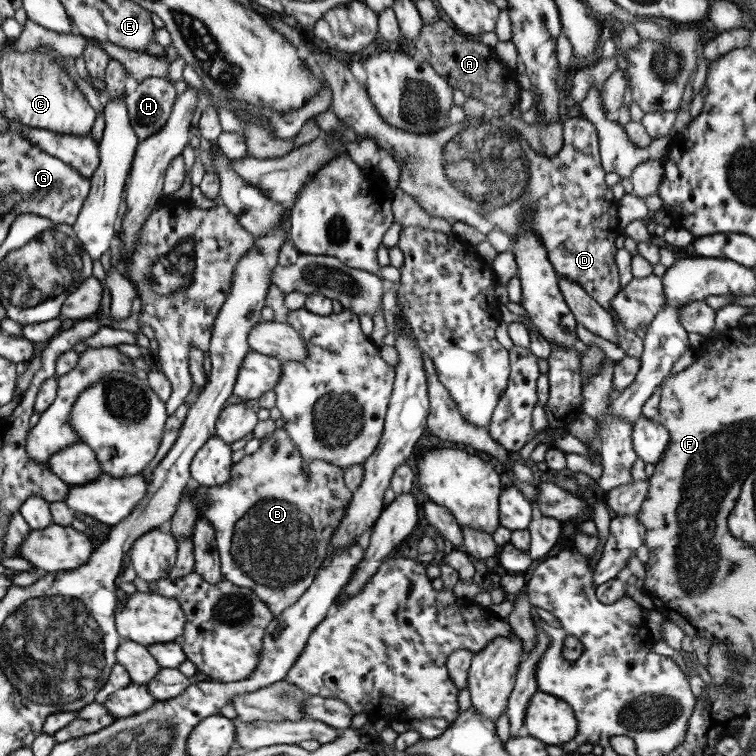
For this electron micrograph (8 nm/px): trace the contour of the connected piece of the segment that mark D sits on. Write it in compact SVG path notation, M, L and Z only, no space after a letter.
M309 50L306 56L310 58L317 73L326 80L332 92L331 105L337 120L361 138L373 138L382 152L395 154L395 160L401 166L395 188L415 199L415 202L431 216L449 219L452 222L465 222L485 235L497 229L511 240L522 220L523 206L523 215L529 213L532 216L532 229L540 238L539 244L543 246L556 276L576 282L601 308L610 312L616 345L624 350L627 356L641 356L641 338L636 336L633 330L625 328L610 307L610 300L619 290L617 267L613 259L617 250L614 240L620 230L617 218L618 200L613 197L610 186L603 181L606 172L600 165L597 131L592 122L576 112L562 118L562 145L553 157L535 154L522 137L511 132L496 118L489 116L479 121L469 121L465 118L461 123L449 123L445 128L429 134L411 134L389 126L377 115L366 91L357 85L357 81L349 72L351 66L318 51Z

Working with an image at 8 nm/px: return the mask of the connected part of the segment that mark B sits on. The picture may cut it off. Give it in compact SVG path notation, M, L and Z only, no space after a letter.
M277 428L269 439L249 456L243 456L232 464L229 481L225 485L191 489L196 498L197 518L205 518L214 532L214 544L218 550L223 580L233 586L247 588L262 600L272 615L279 615L305 593L316 571L329 554L329 541L341 518L347 514L351 492L342 480L342 470L327 462L307 464L309 475L303 475L303 458L287 436L285 429Z

